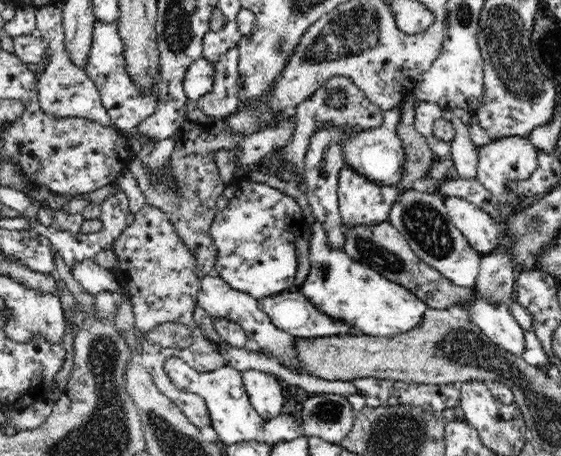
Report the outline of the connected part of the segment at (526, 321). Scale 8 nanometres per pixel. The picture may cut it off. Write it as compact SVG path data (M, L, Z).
M503 251L495 255L484 256L480 260L480 270L474 288L484 300L507 305L511 315L515 317L523 330L534 331L532 316L517 303L517 299L513 300L515 273L510 257Z

